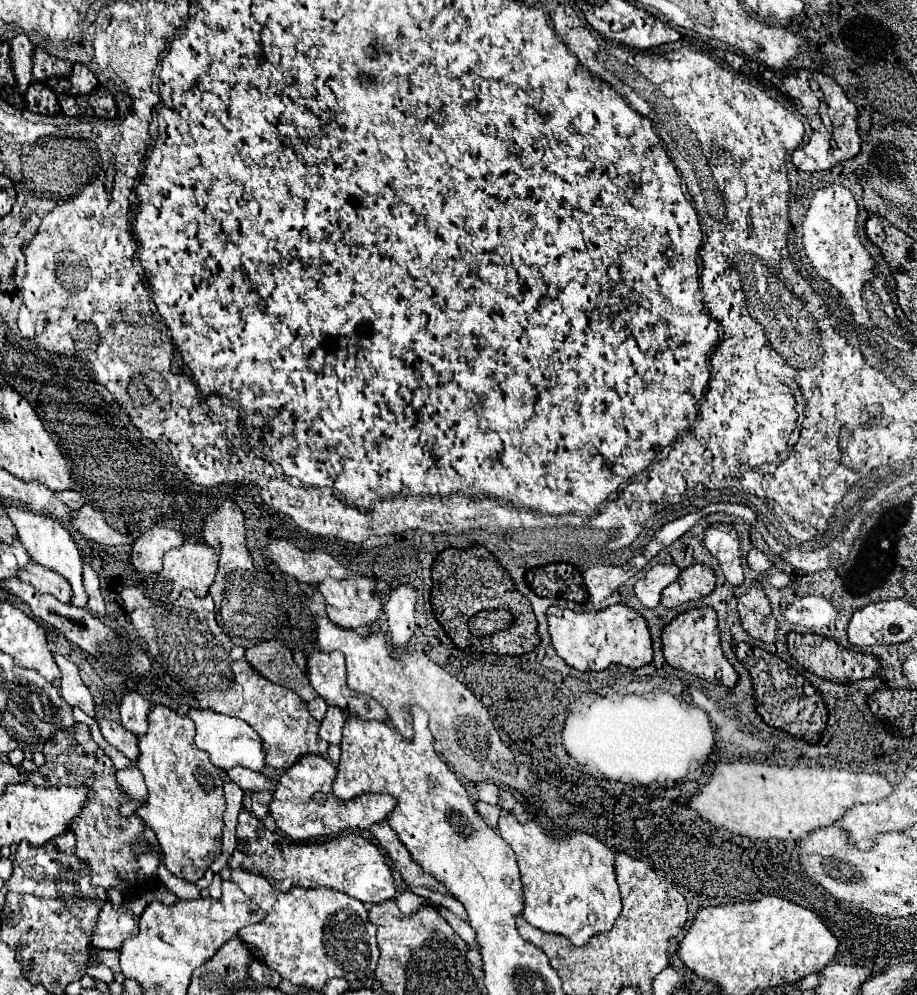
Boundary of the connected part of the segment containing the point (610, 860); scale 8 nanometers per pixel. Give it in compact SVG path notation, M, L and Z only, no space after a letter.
M511 812L499 818L499 834L517 856L523 882L523 918L545 932L569 938L575 946L613 926L621 912L621 894L615 880L615 852L587 832L555 834L539 822L519 824Z

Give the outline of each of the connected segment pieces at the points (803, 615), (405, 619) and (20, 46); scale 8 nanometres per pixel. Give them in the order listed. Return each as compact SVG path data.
M805 596L795 600L787 610L785 618L793 624L801 624L807 628L819 628L835 622L839 618L839 610L823 596Z
M399 584L391 590L385 602L385 614L389 622L391 642L395 648L401 648L409 642L415 630L415 602L417 594L411 584Z
M19 34L11 40L11 66L13 66L13 76L17 80L17 88L21 96L25 96L29 84L33 82L33 74L31 74L33 48L35 46L25 34Z

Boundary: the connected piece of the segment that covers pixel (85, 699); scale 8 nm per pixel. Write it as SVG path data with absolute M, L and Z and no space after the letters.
M53 654L55 658L55 664L59 666L61 670L61 680L59 680L59 692L63 696L63 700L69 704L69 706L77 706L81 708L85 714L89 716L95 716L95 702L93 702L93 696L91 692L87 690L87 686L81 682L81 676L79 676L79 670L77 666L67 660L65 656L61 654Z

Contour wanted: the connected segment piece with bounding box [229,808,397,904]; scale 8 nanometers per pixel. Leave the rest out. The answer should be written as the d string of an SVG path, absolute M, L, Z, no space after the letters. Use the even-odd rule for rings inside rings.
M241 808L239 824L237 824L237 840L239 842L229 860L229 866L261 874L267 880L271 880L275 888L283 892L293 886L301 886L301 888L329 886L329 888L343 890L365 904L387 902L387 900L393 900L397 894L393 870L387 864L383 852L363 836L345 834L321 844L289 842L277 832L265 828L259 818L251 816L251 812Z

